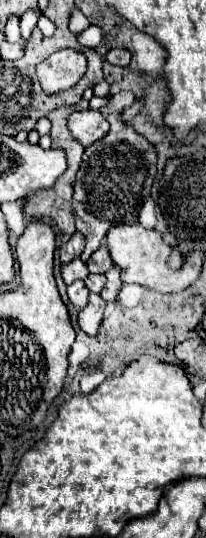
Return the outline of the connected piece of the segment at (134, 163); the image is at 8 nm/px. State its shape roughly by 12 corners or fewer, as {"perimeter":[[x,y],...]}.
{"perimeter":[[130,92],[100,108],[110,132],[88,146],[72,214],[82,262],[114,224],[138,222],[156,150],[120,120]]}

